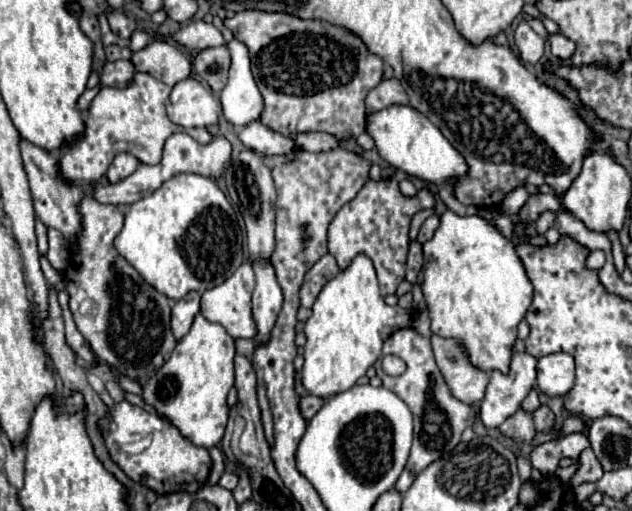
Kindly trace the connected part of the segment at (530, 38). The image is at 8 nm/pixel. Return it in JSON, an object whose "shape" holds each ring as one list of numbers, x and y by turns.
{"shape":[[526,22,518,24,514,40,516,40,518,52,520,52,520,60,526,66,540,62,540,58,544,56,544,38,538,36]]}

